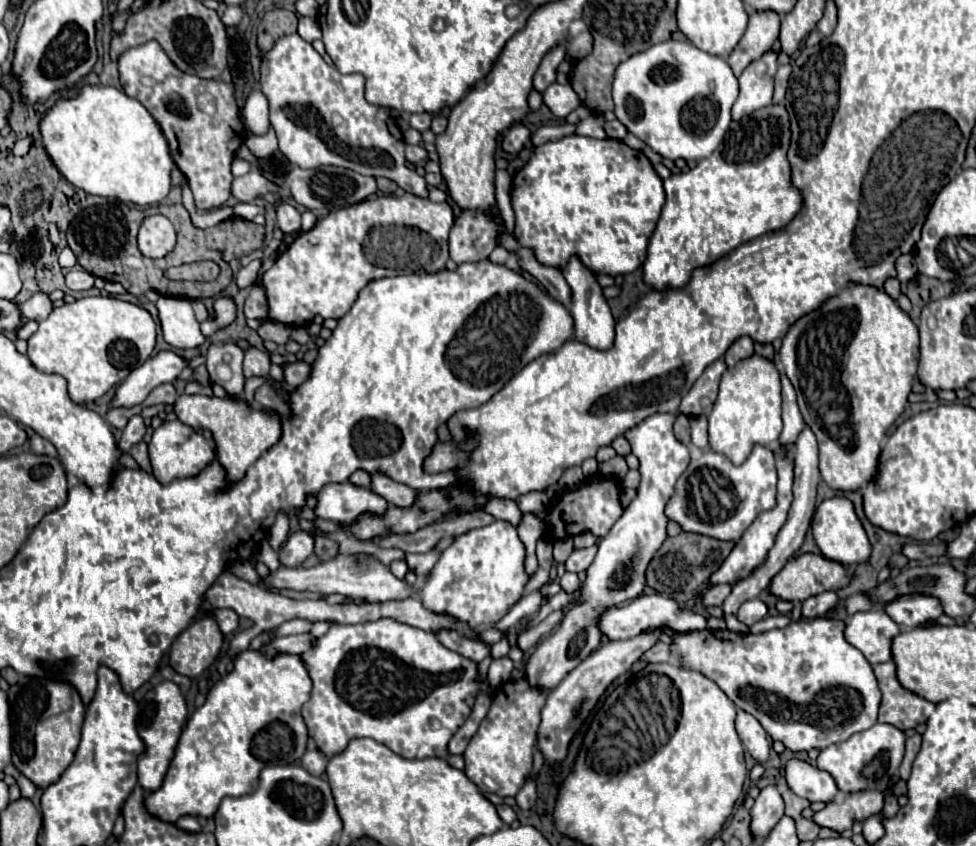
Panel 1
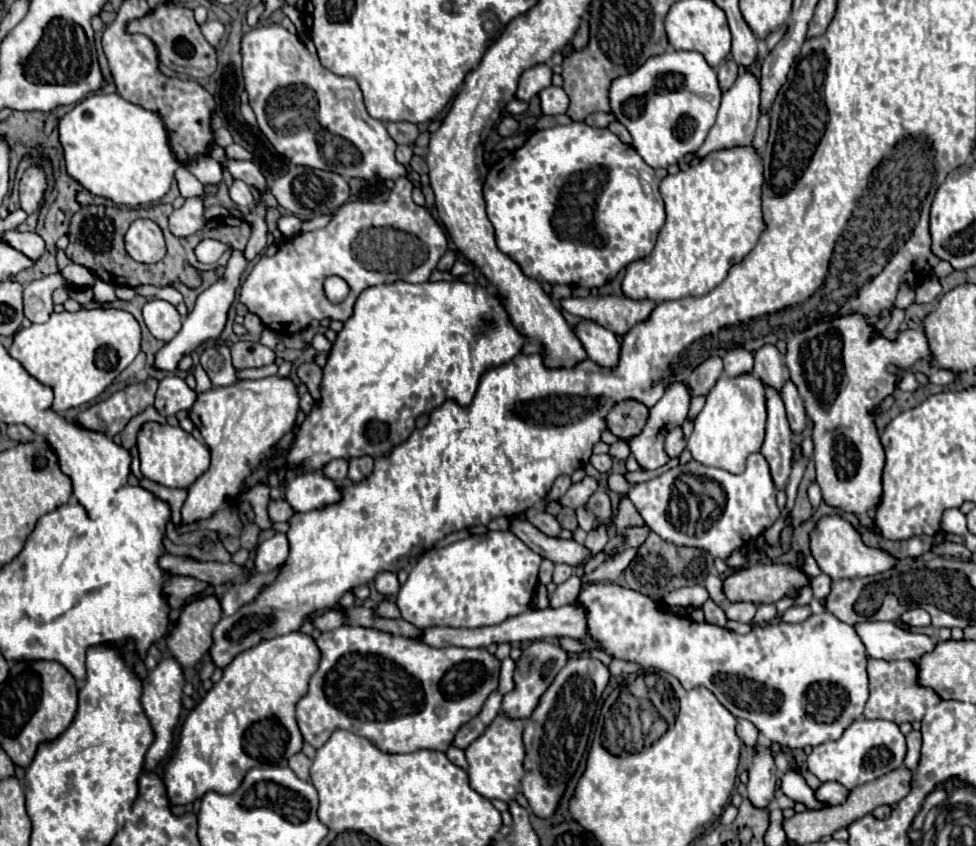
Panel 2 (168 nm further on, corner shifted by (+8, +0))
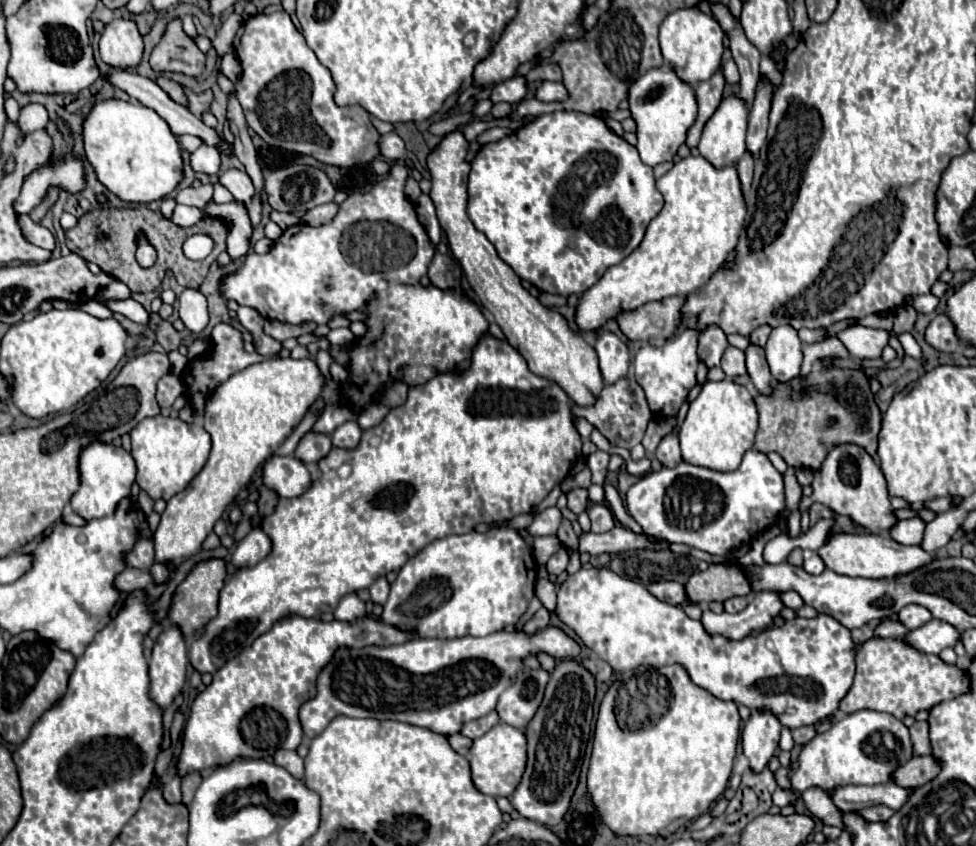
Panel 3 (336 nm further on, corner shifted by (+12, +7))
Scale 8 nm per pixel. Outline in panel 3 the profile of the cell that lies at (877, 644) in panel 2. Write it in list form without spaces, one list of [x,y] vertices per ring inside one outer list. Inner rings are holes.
[[[932,619],[930,623],[918,627],[918,629],[910,629],[906,631],[904,635],[898,637],[902,643],[918,649],[920,653],[932,653],[932,655],[938,655],[944,647],[952,647],[958,639],[960,639],[960,633],[948,625],[948,623],[942,623],[938,619]]]

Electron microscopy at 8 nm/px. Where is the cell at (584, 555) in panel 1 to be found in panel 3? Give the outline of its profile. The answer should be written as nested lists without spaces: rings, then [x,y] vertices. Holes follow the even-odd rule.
[[[604,503],[592,505],[588,509],[588,515],[590,515],[590,521],[592,521],[592,533],[606,533],[614,527],[614,515],[612,515],[610,507],[604,505]]]

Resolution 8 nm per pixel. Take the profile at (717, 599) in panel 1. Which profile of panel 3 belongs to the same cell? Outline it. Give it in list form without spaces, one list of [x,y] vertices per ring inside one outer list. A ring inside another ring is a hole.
[[[674,581],[650,583],[648,591],[654,597],[658,597],[660,601],[666,601],[670,605],[684,605],[684,603],[688,603],[688,599],[686,599],[686,587],[682,583],[674,583]]]

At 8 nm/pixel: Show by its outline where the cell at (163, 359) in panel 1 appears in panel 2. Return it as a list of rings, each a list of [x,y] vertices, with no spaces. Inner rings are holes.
[[[232,250],[232,256],[230,256],[230,260],[228,260],[228,264],[226,264],[226,270],[224,270],[224,276],[222,276],[214,286],[210,286],[208,290],[204,290],[204,292],[198,296],[196,306],[194,306],[194,310],[184,318],[180,332],[156,354],[156,368],[160,368],[160,370],[176,370],[176,366],[178,366],[178,362],[184,354],[190,354],[190,352],[194,352],[202,342],[220,336],[220,332],[222,332],[222,328],[224,328],[224,324],[226,324],[228,308],[230,308],[230,304],[234,302],[234,294],[236,294],[236,288],[238,288],[238,284],[240,284],[240,276],[242,276],[242,272],[246,270],[246,266],[248,266],[248,260],[246,260],[244,252],[242,252],[242,250]]]

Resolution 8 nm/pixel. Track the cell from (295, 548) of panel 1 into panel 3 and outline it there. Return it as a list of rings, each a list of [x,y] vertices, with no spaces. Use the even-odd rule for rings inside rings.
[[[252,529],[234,549],[232,563],[238,569],[258,565],[272,551],[272,541],[262,529]]]

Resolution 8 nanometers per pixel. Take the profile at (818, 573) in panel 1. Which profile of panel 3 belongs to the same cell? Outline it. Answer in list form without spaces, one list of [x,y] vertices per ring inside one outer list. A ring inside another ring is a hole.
[[[710,565],[706,571],[694,573],[686,583],[690,603],[726,601],[730,597],[750,593],[750,573],[738,565]]]

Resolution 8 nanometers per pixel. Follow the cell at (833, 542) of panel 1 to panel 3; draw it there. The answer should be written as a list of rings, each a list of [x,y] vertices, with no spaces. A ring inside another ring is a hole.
[[[832,533],[828,541],[818,549],[824,565],[846,577],[866,577],[866,579],[882,579],[882,577],[896,577],[910,573],[926,563],[932,561],[932,555],[922,551],[922,547],[906,547],[896,543],[890,537],[878,537],[872,533],[852,535],[852,533]]]

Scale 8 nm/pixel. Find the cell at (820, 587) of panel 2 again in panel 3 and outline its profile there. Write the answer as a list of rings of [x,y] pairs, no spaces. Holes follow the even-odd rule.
[[[810,553],[812,557],[806,557],[806,561],[804,561],[804,571],[806,573],[810,573],[810,575],[820,575],[826,567],[824,567],[824,561],[816,555],[816,553]]]

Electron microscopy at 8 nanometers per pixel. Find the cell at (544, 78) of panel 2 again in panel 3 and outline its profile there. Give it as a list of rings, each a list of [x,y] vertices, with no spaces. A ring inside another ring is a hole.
[[[516,75],[500,85],[496,85],[490,93],[490,99],[494,103],[506,101],[506,103],[520,103],[524,99],[524,95],[528,93],[528,81],[524,75]]]

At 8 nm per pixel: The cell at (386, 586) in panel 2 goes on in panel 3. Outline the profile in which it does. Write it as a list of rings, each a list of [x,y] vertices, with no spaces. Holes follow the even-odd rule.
[[[378,577],[372,585],[370,585],[370,597],[372,597],[372,601],[374,603],[386,603],[386,599],[388,599],[388,589],[390,589],[390,585],[388,585],[388,581],[386,581],[386,577]]]

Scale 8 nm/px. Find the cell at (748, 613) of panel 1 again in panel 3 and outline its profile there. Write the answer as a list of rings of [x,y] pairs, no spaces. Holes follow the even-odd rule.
[[[732,597],[732,599],[724,601],[724,609],[726,609],[728,613],[738,613],[738,611],[742,611],[746,605],[748,605],[748,599],[746,599],[746,597]]]

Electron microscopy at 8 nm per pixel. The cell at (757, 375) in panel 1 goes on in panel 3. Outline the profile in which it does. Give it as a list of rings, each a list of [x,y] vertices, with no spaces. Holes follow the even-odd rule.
[[[730,379],[706,381],[700,395],[690,403],[680,427],[680,449],[684,461],[714,471],[738,469],[742,455],[752,449],[758,429],[758,407],[752,393]]]

